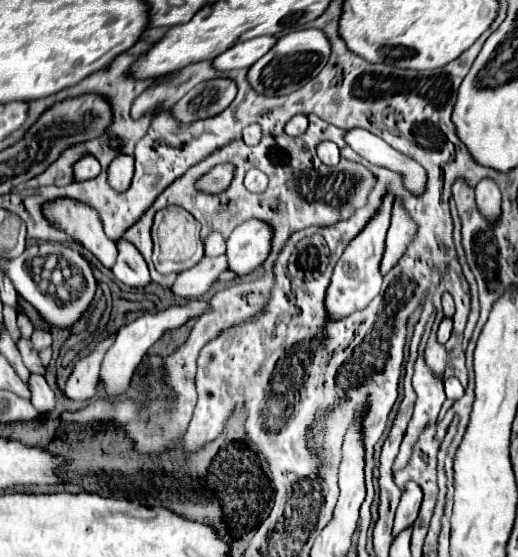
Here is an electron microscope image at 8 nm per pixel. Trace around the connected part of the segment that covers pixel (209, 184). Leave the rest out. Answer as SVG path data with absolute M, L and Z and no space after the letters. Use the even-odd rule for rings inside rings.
M217 166L197 182L197 188L209 194L219 194L229 186L231 178L233 178L233 170L225 170L225 166Z

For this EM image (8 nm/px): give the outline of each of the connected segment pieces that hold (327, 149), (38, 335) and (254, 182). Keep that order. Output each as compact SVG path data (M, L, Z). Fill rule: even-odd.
M321 142L317 146L317 156L323 164L327 166L333 166L333 164L339 164L339 148L333 144L333 142Z
M35 330L33 336L31 336L31 342L33 342L33 348L37 352L41 352L41 350L45 350L45 348L51 346L51 334L45 332L45 330Z
M255 168L249 174L245 174L243 182L251 192L263 192L267 188L267 176L261 170L255 170Z

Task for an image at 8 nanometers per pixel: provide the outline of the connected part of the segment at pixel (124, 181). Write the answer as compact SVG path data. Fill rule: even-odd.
M125 154L117 156L117 160L113 160L113 164L109 164L107 174L109 174L109 184L115 190L119 190L119 192L127 190L131 178L133 178L133 160L131 160L131 156L125 156Z

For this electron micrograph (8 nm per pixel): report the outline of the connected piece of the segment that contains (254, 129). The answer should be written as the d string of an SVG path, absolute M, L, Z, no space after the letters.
M249 124L249 126L243 130L243 140L245 140L249 146L259 144L259 140L261 140L261 126L259 126L259 124Z

